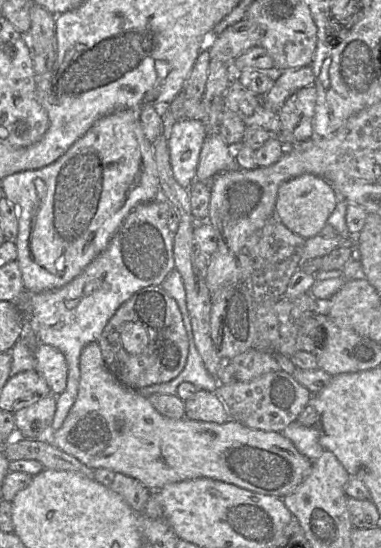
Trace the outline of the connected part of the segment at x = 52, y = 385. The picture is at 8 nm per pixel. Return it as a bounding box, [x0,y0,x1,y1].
[34,343,68,395]

